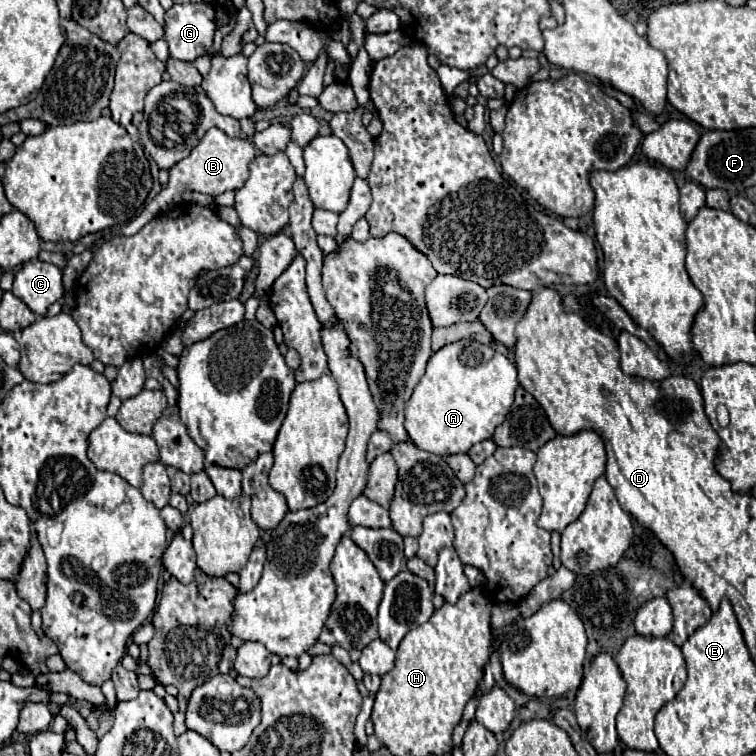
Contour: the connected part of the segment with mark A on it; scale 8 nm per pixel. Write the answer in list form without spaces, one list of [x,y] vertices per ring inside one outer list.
[[[460,339],[456,343],[448,343],[430,357],[424,377],[420,379],[418,387],[412,391],[412,397],[406,401],[408,437],[418,449],[436,453],[440,457],[468,453],[472,445],[490,439],[494,429],[506,419],[510,405],[514,403],[516,387],[518,387],[516,367],[502,353],[472,339]]]

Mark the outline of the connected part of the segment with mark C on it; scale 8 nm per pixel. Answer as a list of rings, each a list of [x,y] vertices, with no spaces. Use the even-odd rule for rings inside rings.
[[[40,259],[28,261],[16,273],[12,293],[20,297],[36,315],[46,315],[48,307],[64,295],[62,271]]]

